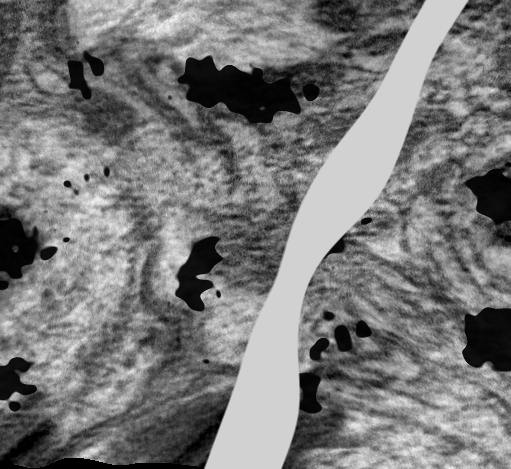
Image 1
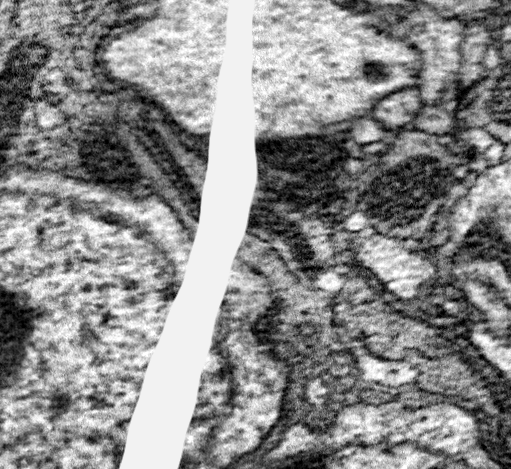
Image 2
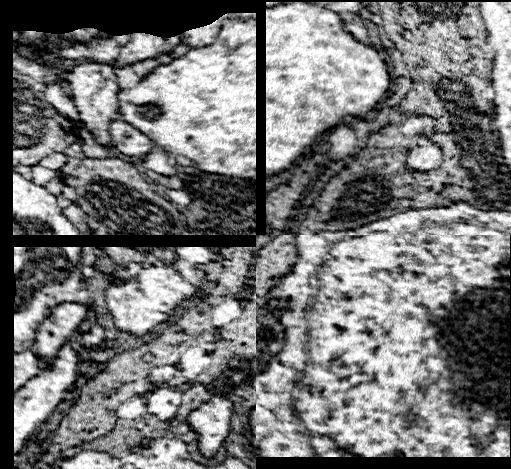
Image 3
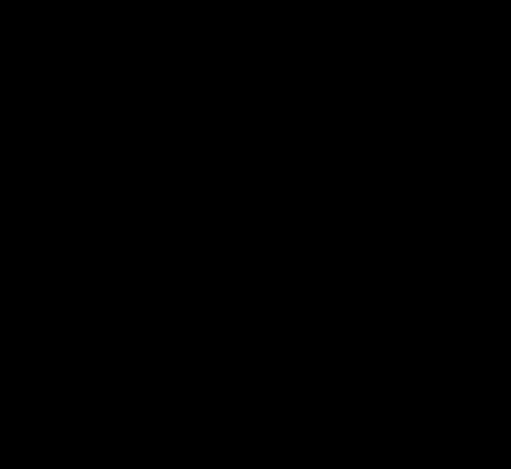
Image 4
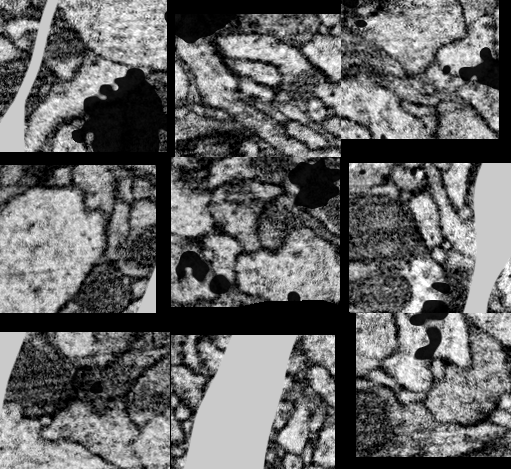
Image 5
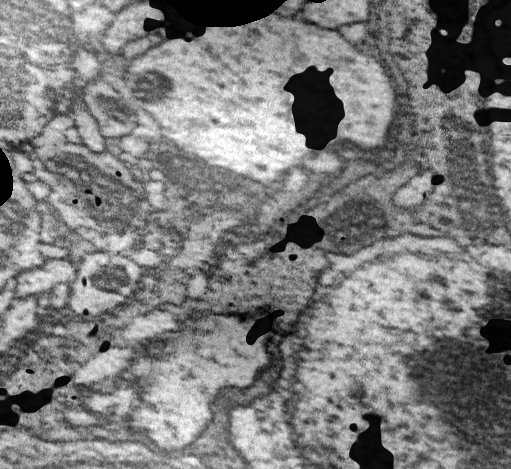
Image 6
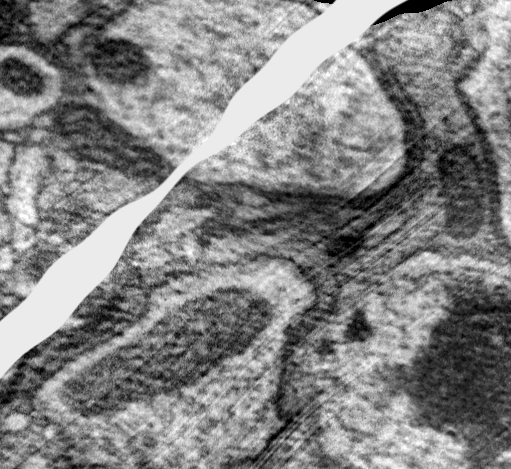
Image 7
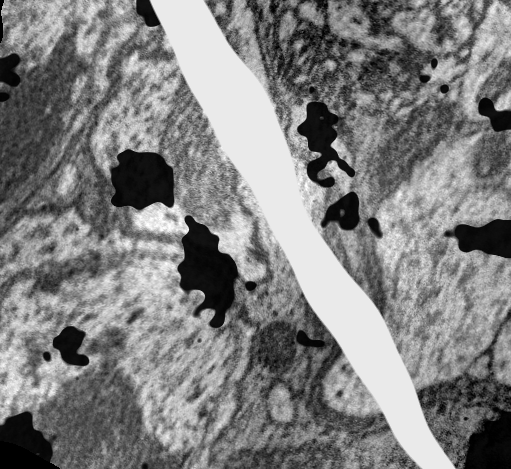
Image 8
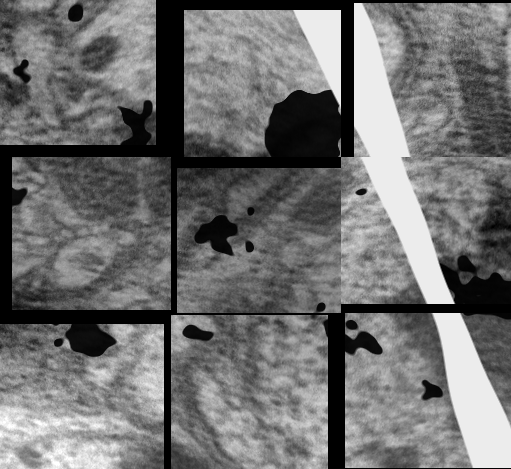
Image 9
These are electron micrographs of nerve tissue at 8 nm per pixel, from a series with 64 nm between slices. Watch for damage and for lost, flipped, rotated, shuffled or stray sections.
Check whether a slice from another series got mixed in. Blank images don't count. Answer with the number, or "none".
5

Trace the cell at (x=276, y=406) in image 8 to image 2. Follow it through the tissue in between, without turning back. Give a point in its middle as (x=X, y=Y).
(x=47, y=116)

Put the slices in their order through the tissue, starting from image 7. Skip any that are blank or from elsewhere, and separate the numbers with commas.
7, 8, 1, 6, 9, 3, 2

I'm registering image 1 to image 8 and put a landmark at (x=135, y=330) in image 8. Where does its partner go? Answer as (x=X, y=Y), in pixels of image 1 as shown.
(x=66, y=266)

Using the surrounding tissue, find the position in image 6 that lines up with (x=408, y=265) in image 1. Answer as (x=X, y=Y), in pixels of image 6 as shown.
(x=62, y=311)

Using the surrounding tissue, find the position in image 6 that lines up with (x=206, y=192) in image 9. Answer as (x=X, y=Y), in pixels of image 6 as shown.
(x=238, y=206)

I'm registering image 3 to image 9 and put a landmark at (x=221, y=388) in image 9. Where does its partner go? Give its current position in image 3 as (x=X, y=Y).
(x=272, y=403)

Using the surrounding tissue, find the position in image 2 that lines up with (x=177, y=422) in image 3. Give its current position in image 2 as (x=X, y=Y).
(x=354, y=393)

